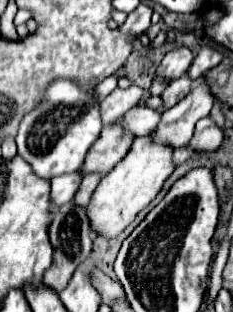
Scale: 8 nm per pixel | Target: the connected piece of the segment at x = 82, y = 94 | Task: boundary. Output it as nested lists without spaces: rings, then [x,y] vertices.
[[[58,79],[46,87],[42,101],[22,117],[20,131],[16,135],[16,143],[20,147],[18,153],[32,165],[38,177],[52,179],[82,167],[86,153],[98,139],[100,129],[100,103],[94,89],[84,89],[78,81]]]

